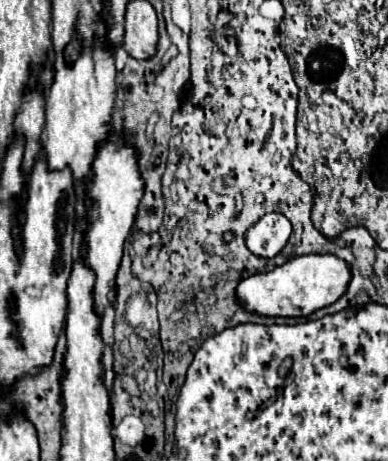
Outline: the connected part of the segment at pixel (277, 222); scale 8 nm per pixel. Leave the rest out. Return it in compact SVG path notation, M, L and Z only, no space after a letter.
M267 213L247 231L245 243L253 255L273 259L287 245L291 233L291 221L285 215Z

